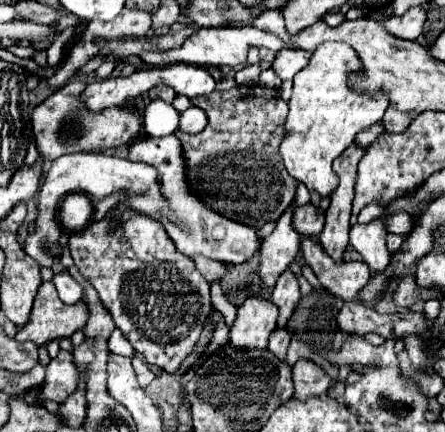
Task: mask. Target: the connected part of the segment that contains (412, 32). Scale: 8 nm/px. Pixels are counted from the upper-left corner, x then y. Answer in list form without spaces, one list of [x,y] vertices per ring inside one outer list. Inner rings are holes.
[[[411,7],[403,17],[387,17],[387,19],[381,19],[381,23],[387,27],[387,31],[393,37],[399,37],[399,39],[417,39],[423,33],[425,15],[427,15],[425,9]]]

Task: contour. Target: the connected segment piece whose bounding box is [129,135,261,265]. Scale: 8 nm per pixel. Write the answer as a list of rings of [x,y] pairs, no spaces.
[[[167,135],[167,137],[147,137],[136,140],[129,147],[129,159],[153,165],[157,169],[159,179],[161,179],[163,197],[167,197],[171,209],[175,209],[179,221],[183,221],[183,225],[187,225],[187,229],[179,229],[175,225],[163,225],[163,229],[167,231],[167,235],[171,237],[171,241],[183,255],[189,255],[191,259],[195,255],[205,255],[205,257],[215,257],[223,263],[239,265],[239,263],[249,261],[253,257],[253,253],[259,249],[261,241],[259,241],[259,235],[255,229],[219,217],[219,213],[213,213],[211,209],[207,209],[203,205],[203,201],[199,201],[189,191],[189,187],[185,183],[185,165],[183,165],[181,145],[179,145],[177,137]]]

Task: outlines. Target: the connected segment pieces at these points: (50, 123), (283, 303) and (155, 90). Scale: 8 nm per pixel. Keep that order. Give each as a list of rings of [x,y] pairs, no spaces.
[[[69,81],[33,109],[33,139],[39,155],[45,161],[53,161],[67,153],[99,153],[109,147],[121,147],[139,135],[141,115],[137,107],[113,107],[101,113],[93,113],[81,105],[83,89],[85,83]]]
[[[287,269],[287,271],[279,277],[279,281],[277,281],[275,289],[273,289],[273,295],[271,295],[269,299],[271,299],[273,305],[279,307],[277,329],[281,329],[281,327],[287,325],[291,313],[295,311],[295,307],[297,307],[297,303],[299,303],[299,299],[301,299],[299,285],[297,285],[297,277],[293,275],[293,271]]]
[[[155,85],[155,87],[149,89],[149,97],[151,99],[161,99],[165,103],[171,103],[173,97],[175,97],[175,91],[171,87],[167,87],[167,85]]]

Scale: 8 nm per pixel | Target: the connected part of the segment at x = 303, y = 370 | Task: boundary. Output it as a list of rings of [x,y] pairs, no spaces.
[[[301,359],[293,365],[293,383],[295,383],[293,397],[299,399],[299,401],[305,401],[309,397],[325,395],[331,379],[315,363],[311,363],[307,359]]]

